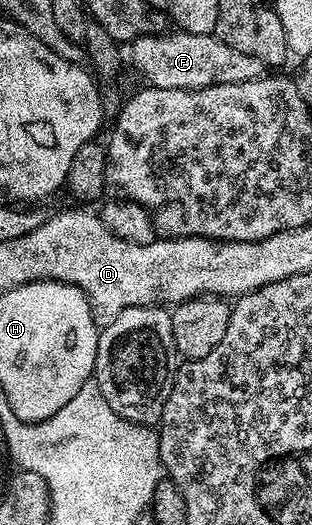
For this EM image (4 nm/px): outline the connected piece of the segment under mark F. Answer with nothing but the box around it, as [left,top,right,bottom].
[129,29,264,89]

